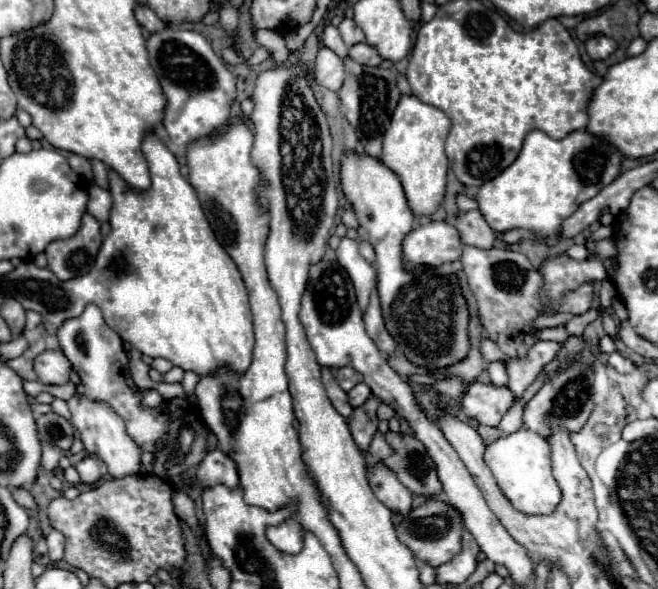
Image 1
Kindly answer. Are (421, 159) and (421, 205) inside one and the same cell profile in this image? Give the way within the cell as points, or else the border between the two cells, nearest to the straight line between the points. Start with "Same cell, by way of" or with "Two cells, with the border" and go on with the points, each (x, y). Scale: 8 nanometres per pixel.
Same cell, by way of (428, 183)

